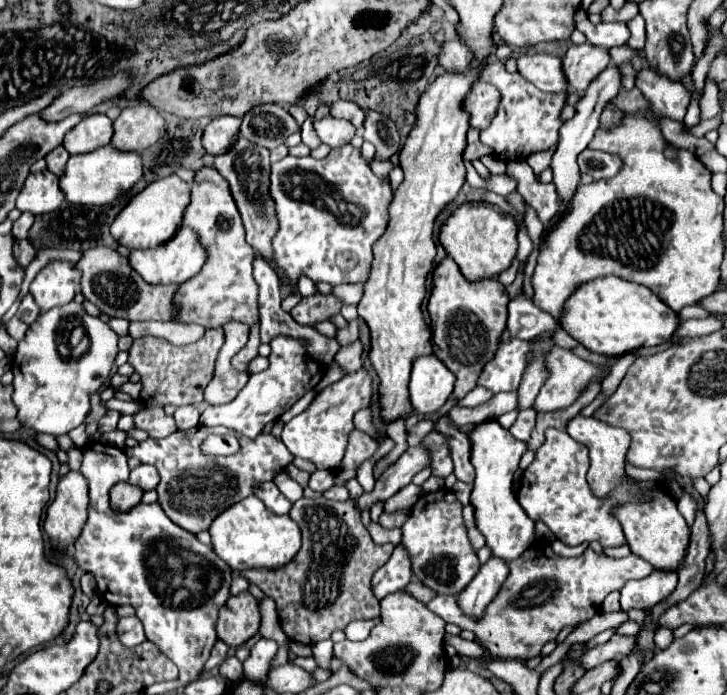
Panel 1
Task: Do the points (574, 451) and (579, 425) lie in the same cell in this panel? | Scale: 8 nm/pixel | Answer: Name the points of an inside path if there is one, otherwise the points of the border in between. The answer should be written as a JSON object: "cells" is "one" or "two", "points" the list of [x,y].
{"cells":"two","points":[[566,429],[570,436],[584,444],[589,450],[587,481],[596,496],[607,496],[619,483],[630,480]]}

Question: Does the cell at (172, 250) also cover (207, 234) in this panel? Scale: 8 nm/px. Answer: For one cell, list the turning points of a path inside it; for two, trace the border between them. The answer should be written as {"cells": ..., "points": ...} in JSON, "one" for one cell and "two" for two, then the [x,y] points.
{"cells":"two","points":[[202,267],[206,261],[206,253],[203,246],[199,243],[198,235],[195,235],[195,232],[191,231],[190,227],[183,225]]}

